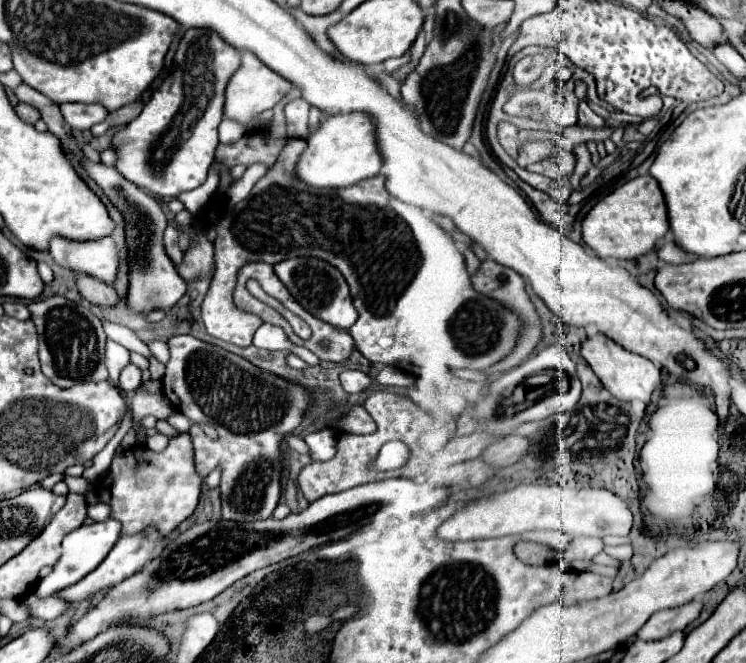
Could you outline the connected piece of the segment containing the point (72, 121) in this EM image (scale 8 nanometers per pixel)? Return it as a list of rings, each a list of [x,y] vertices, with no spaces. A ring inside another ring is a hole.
[[[62,103],[60,111],[64,121],[72,127],[72,131],[86,131],[96,123],[102,123],[108,111],[102,105],[82,105],[82,103]]]

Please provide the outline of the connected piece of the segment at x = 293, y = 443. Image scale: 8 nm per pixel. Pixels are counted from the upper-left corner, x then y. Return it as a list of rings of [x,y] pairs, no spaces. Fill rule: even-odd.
[[[288,435],[284,438],[284,441],[295,451],[302,454],[310,454],[307,444],[299,436]]]

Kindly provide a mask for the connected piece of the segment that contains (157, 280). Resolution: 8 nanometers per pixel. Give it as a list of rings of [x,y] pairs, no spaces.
[[[82,159],[90,179],[94,179],[102,191],[108,195],[108,199],[124,213],[126,219],[126,241],[128,241],[128,253],[130,253],[130,289],[126,305],[134,311],[152,311],[152,309],[164,309],[168,311],[184,293],[186,293],[186,281],[176,273],[174,263],[166,257],[162,235],[168,225],[168,219],[152,195],[144,193],[142,189],[134,187],[130,181],[126,181],[116,169],[106,167],[104,163],[92,163],[88,159]]]

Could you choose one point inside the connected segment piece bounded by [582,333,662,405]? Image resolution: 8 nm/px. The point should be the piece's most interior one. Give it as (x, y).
(627, 376)

